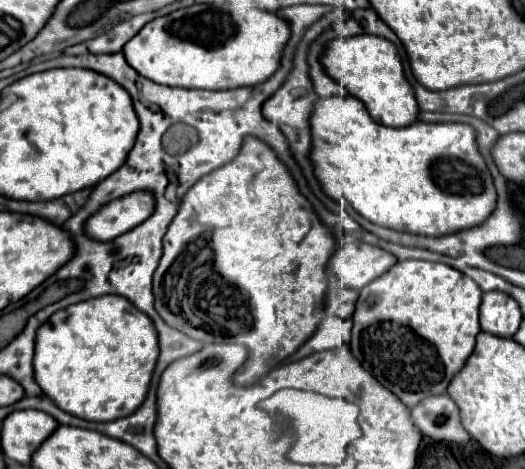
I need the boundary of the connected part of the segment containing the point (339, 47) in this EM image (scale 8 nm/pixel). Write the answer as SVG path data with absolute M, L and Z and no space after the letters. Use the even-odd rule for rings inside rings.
M353 35L345 39L333 39L321 57L323 69L345 85L349 95L357 97L373 121L387 127L405 127L417 119L417 101L411 85L405 79L401 57L397 47L377 35Z

